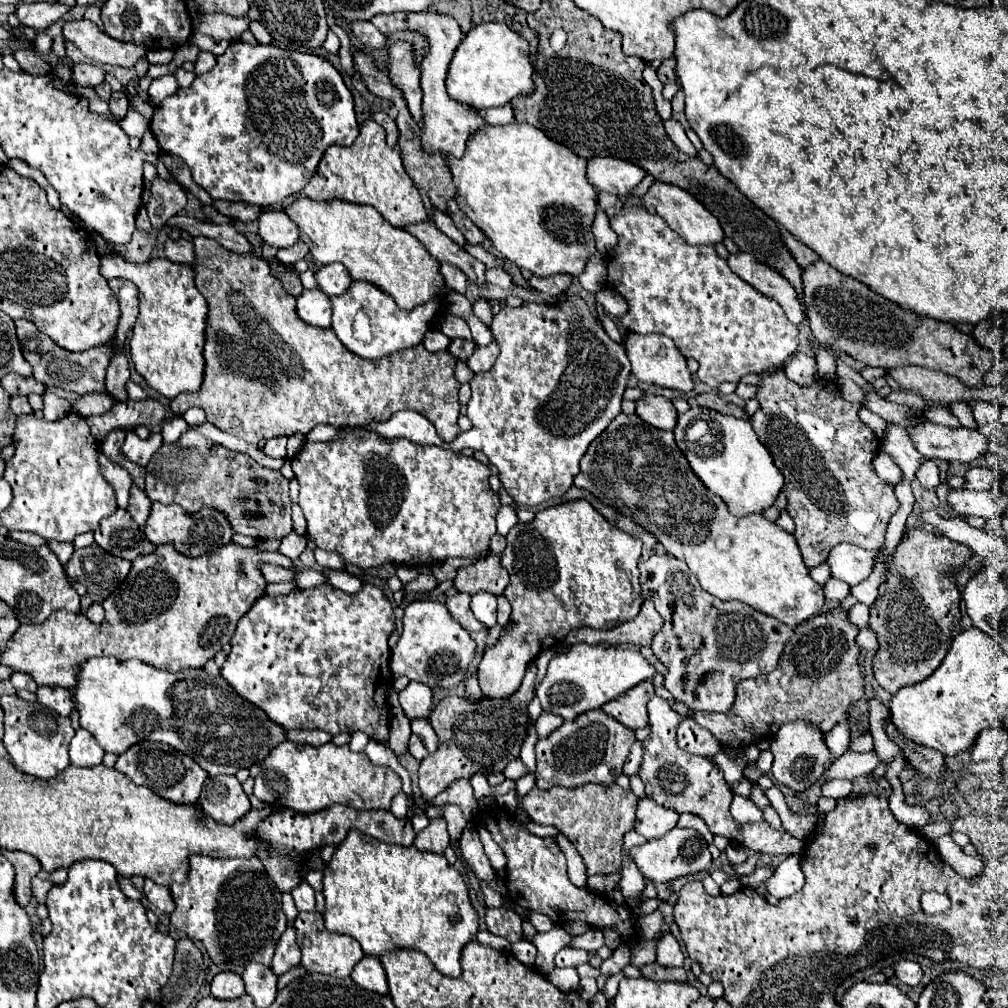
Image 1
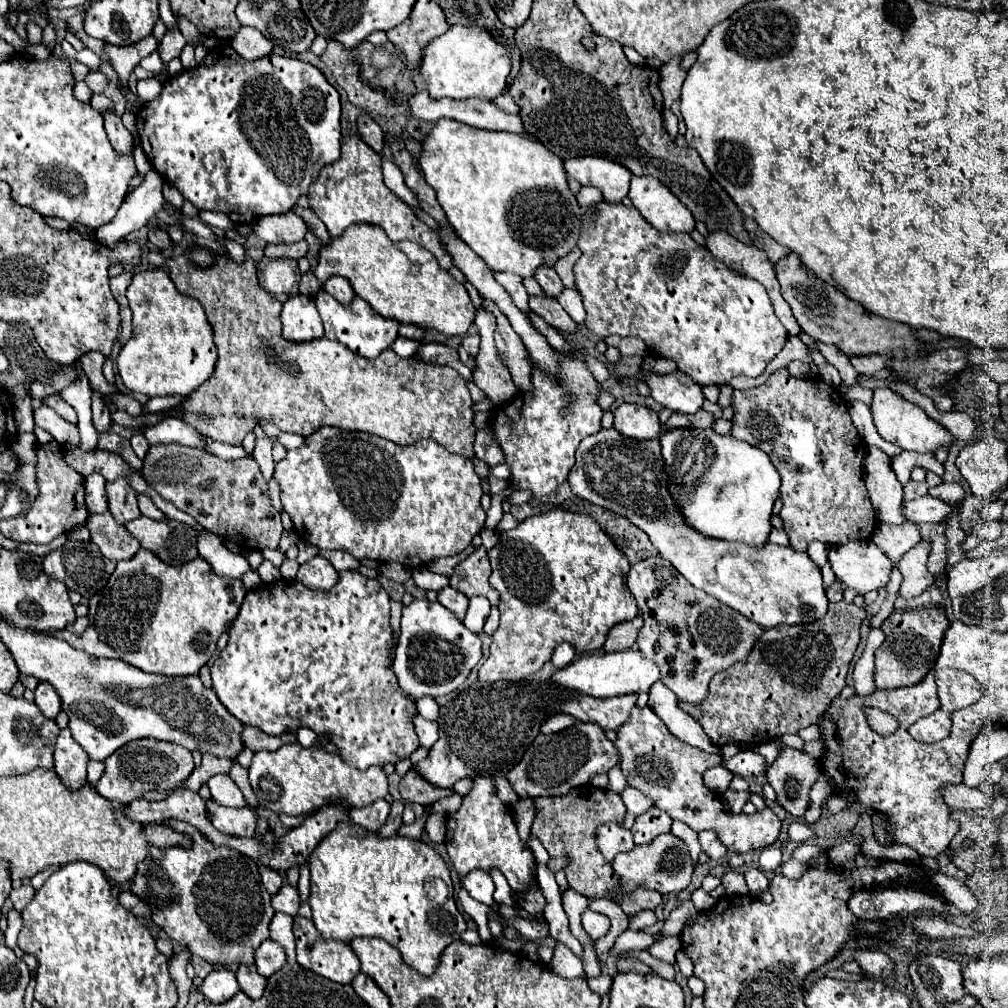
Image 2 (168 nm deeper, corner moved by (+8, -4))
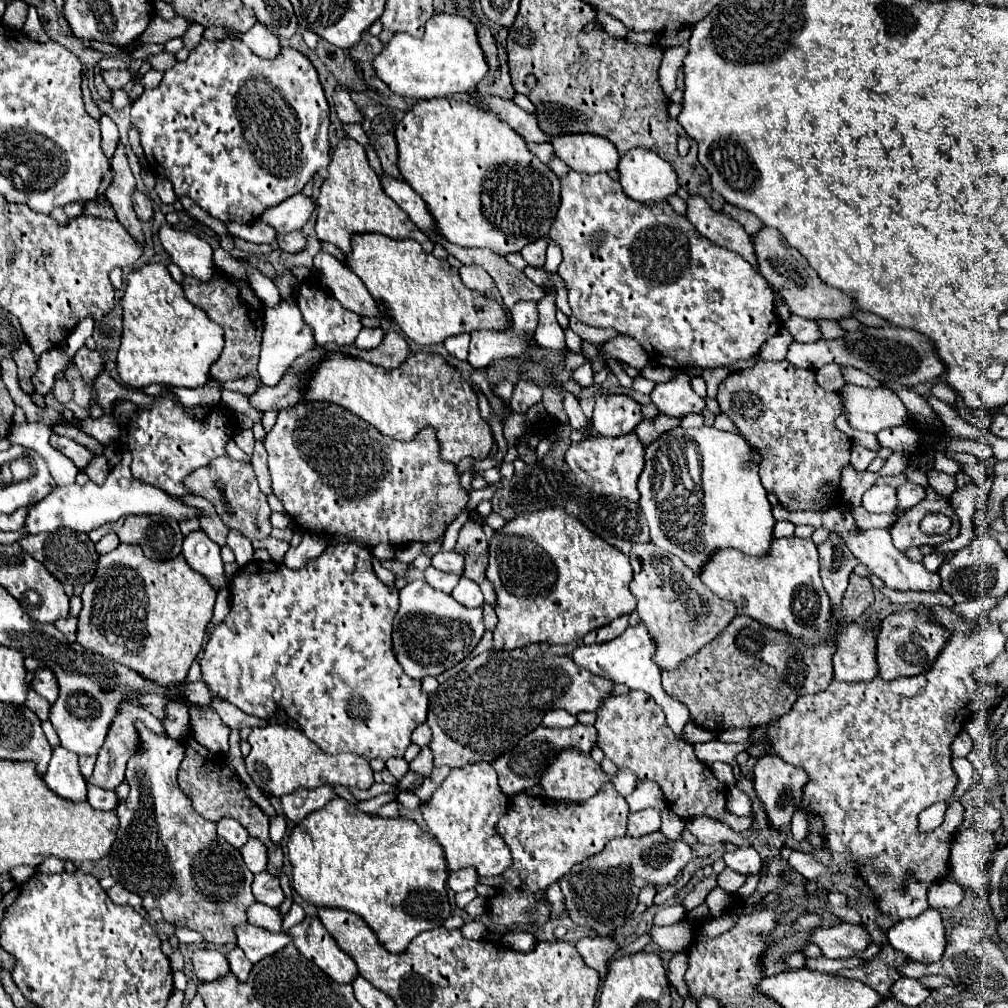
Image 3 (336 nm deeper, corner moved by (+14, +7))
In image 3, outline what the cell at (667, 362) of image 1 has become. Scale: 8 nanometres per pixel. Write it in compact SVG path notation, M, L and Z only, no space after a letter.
M680 371L676 379L656 385L652 391L652 401L658 411L668 417L702 415L704 411L704 399L692 391L690 377L684 371Z

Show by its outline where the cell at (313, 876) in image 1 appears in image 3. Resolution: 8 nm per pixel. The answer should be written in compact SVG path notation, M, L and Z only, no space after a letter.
M282 815L272 817L272 823L270 823L270 837L274 837L274 841L280 843L282 837L284 837L284 831L286 831L286 821L284 821L284 817L282 817Z

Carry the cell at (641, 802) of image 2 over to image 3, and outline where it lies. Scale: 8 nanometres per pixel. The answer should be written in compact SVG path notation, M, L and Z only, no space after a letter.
M638 781L634 793L626 795L626 803L630 807L630 813L646 809L646 807L654 807L658 811L662 811L666 807L666 801L664 801L660 787L652 781Z

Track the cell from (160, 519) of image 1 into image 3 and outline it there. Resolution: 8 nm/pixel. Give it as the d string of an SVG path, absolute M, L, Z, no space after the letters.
M120 517L116 523L102 525L88 533L88 537L96 543L104 533L114 531L122 543L140 545L144 555L156 561L174 559L182 549L182 533L178 521L170 517Z

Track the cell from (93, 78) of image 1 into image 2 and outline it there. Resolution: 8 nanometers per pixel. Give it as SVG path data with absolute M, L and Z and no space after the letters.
M88 72L88 76L84 78L84 82L88 84L88 88L92 90L92 92L102 92L104 90L104 86L106 86L106 76L104 74L100 74L100 72Z

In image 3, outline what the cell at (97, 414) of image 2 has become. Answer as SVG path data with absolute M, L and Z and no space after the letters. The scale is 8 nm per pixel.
M80 347L80 349L76 351L76 355L74 355L74 363L76 363L76 367L82 371L82 377L84 377L86 385L92 389L92 381L94 381L94 377L100 373L102 363L104 363L100 351L92 351L92 349L88 349L88 347Z

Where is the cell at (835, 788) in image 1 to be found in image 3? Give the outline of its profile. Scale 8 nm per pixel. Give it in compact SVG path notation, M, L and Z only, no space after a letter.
M798 809L798 811L796 811L796 815L792 817L790 829L792 829L792 837L794 837L796 841L802 841L802 839L806 837L806 829L808 829L808 815L806 815L802 809Z

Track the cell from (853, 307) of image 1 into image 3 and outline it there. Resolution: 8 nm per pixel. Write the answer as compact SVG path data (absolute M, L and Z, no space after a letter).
M762 227L754 237L752 237L756 261L758 261L758 271L770 281L774 289L784 297L786 305L794 315L818 321L818 319L832 319L838 321L840 317L850 317L852 311L856 309L854 301L844 295L842 291L826 285L820 281L818 273L808 265L808 261L794 249L790 247L778 229L772 227Z

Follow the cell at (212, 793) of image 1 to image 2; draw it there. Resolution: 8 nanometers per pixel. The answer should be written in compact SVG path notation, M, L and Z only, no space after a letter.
M214 798L206 800L206 812L216 830L230 836L254 836L258 810L256 808L228 808L218 804Z

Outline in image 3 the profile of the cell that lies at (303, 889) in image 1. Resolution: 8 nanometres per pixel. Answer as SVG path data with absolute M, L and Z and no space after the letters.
M256 873L252 881L252 893L258 903L264 903L268 907L280 907L284 901L284 893L280 889L278 879L274 879L270 873Z

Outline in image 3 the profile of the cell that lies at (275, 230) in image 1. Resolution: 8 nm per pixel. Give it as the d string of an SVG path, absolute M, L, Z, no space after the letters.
M296 193L294 197L288 197L280 205L270 207L262 215L262 221L272 225L280 235L286 235L286 233L302 229L306 225L306 221L310 219L312 211L314 211L312 197L308 197L304 193Z

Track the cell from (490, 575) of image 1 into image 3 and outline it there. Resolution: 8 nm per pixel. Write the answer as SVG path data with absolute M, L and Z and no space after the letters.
M468 519L460 533L454 547L460 555L466 557L466 569L464 577L476 581L486 597L486 603L490 607L496 607L496 593L492 589L492 583L486 579L486 567L488 567L488 539L482 531L480 521Z

